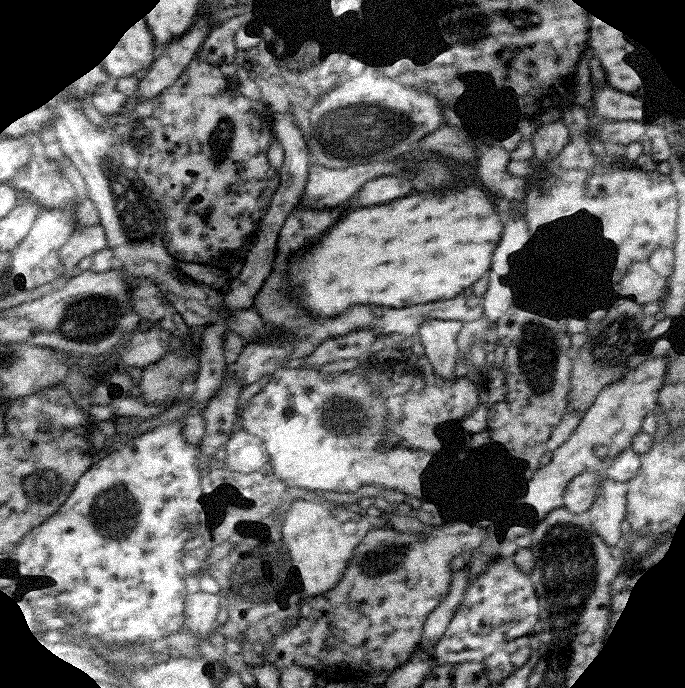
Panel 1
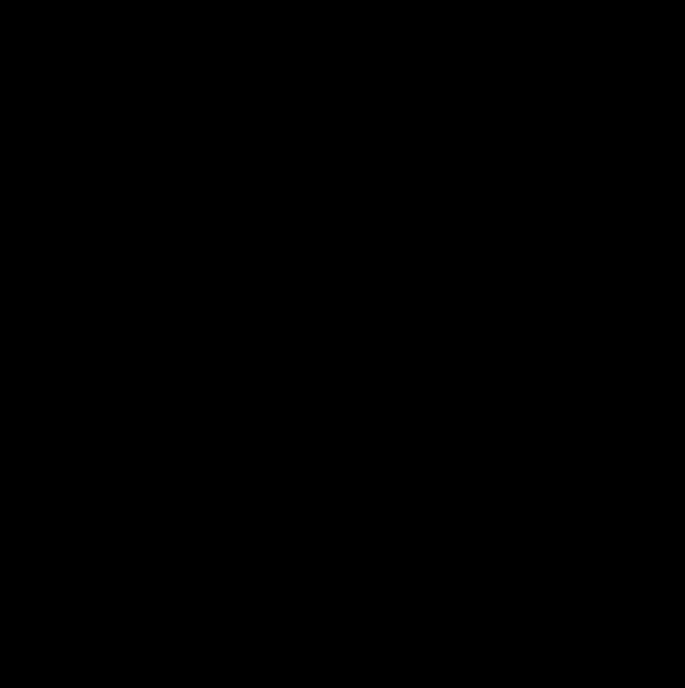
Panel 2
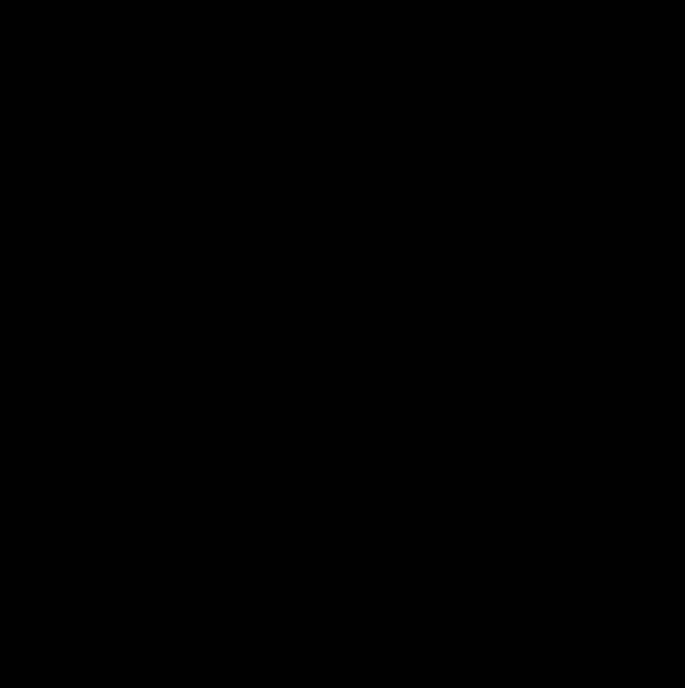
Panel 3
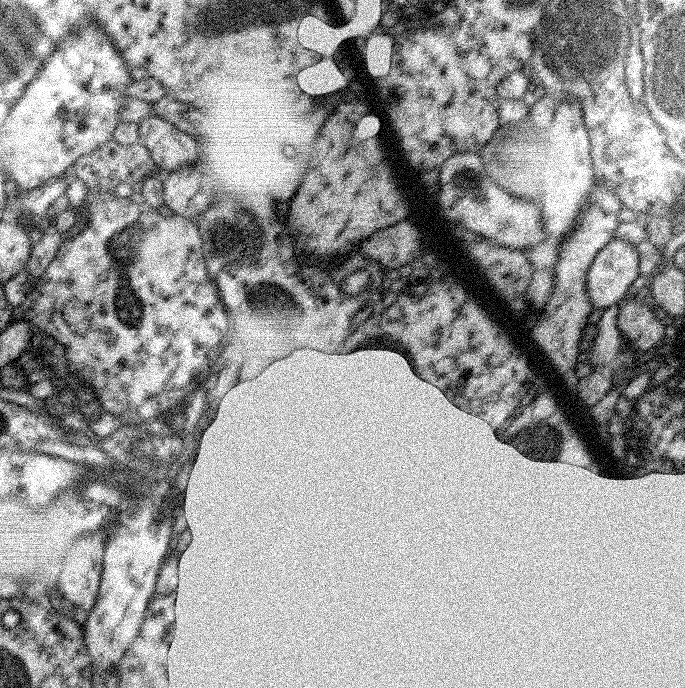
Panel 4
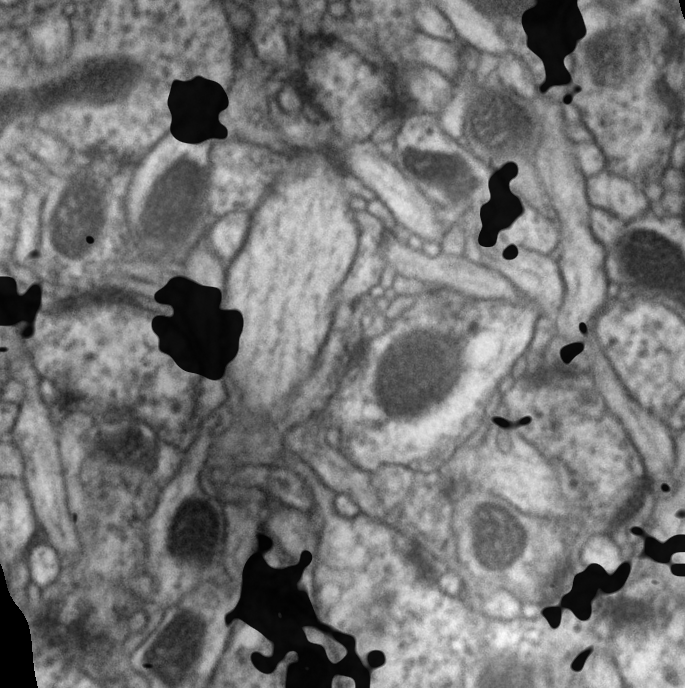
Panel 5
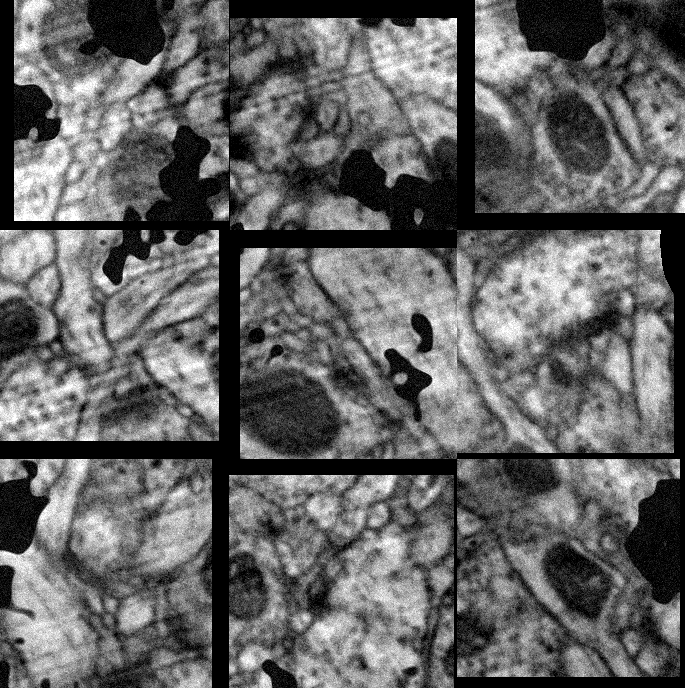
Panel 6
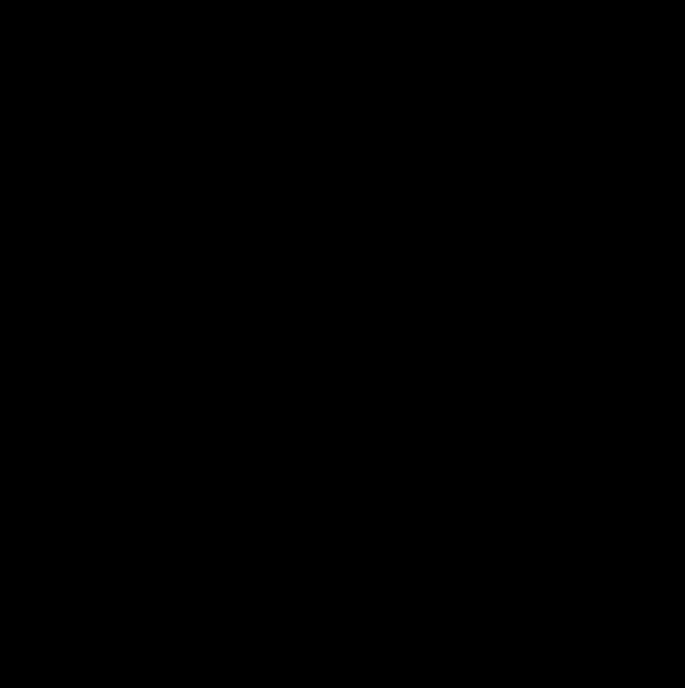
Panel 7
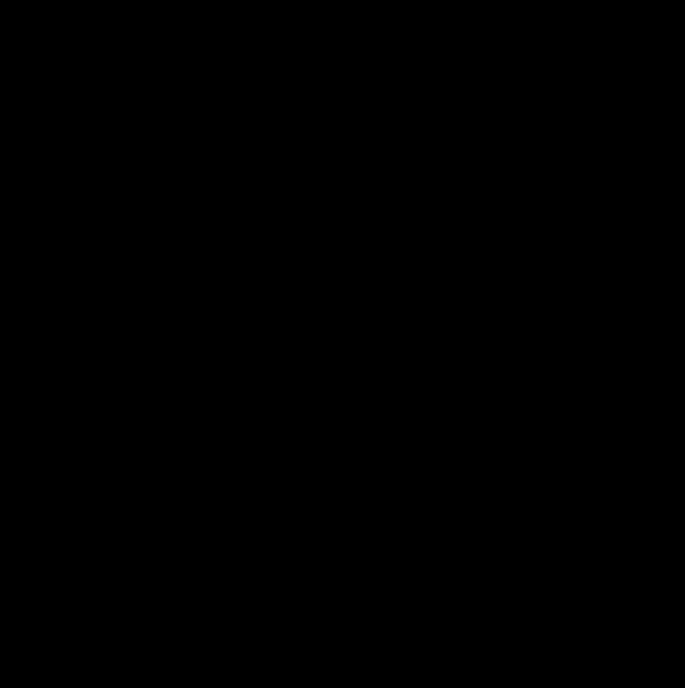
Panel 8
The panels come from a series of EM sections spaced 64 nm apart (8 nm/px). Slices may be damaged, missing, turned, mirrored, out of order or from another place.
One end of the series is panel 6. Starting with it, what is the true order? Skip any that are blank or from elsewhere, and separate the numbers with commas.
6, 5, 1, 4

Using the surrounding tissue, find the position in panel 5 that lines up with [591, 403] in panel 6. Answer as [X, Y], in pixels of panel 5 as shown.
[110, 477]

